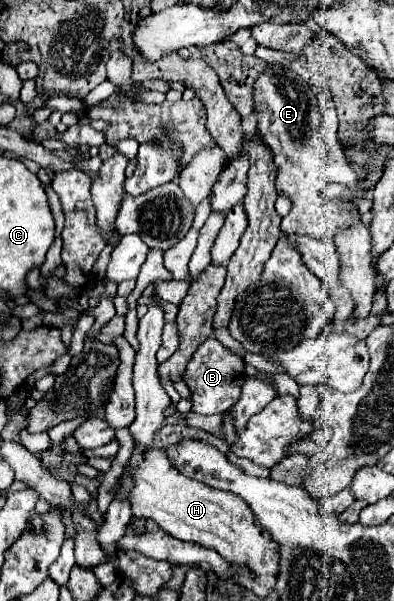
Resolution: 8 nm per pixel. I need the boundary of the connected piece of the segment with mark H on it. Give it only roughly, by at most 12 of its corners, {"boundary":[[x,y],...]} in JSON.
{"boundary":[[163,451],[133,473],[133,515],[275,575],[275,543],[231,491]]}

